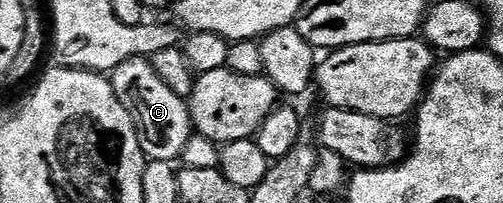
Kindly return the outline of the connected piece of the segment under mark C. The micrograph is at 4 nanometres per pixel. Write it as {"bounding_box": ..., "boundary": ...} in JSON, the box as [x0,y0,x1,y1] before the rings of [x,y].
{"bounding_box":[111,57,195,162],"boundary":[[[143,57],[119,63],[119,67],[112,70],[111,80],[115,95],[133,115],[146,158],[149,161],[176,162],[195,132],[186,98],[175,95],[175,91],[155,75],[152,60]]]}

